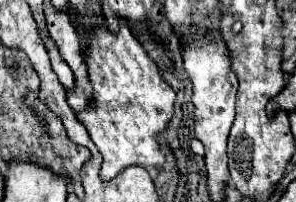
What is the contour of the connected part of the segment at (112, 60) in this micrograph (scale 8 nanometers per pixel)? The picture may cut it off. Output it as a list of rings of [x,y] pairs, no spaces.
[[[120,20],[118,32],[110,32],[104,24],[90,28],[86,32],[86,40],[88,44],[82,56],[94,98],[84,112],[76,112],[76,118],[90,132],[92,142],[102,154],[100,178],[108,182],[132,164],[150,168],[162,166],[164,154],[160,152],[156,136],[172,118],[174,90],[160,78],[156,64],[130,34],[126,20]]]

